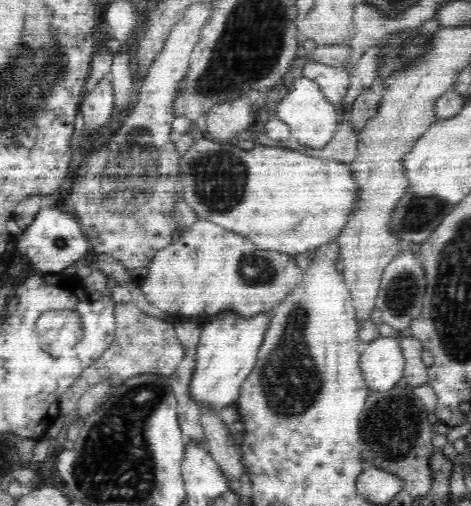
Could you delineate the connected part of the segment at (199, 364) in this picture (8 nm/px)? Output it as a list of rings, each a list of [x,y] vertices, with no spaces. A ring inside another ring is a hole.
[[[234,311],[220,312],[204,325],[196,351],[196,366],[190,381],[190,397],[200,407],[209,406],[220,413],[228,406],[236,406],[243,382],[254,368],[269,318],[268,312],[260,312],[252,318],[244,318]]]

